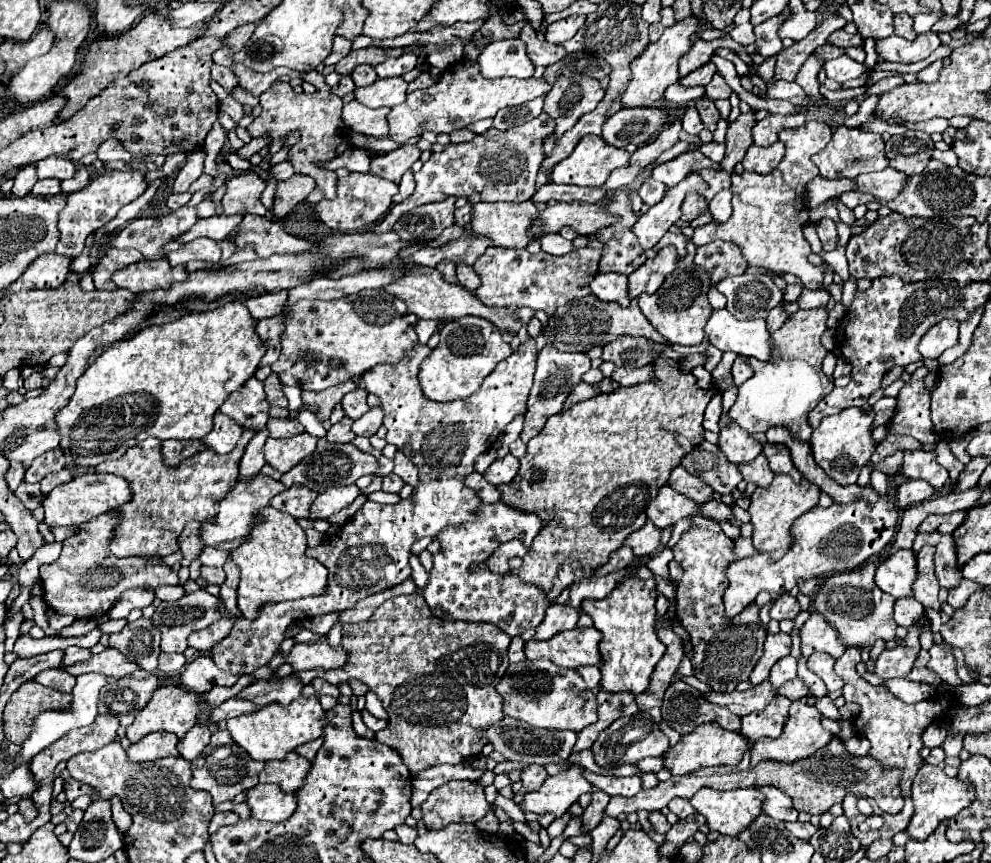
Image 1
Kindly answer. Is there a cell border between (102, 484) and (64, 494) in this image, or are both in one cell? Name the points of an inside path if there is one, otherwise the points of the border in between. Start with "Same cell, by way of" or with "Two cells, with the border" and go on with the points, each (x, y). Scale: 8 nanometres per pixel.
Same cell, by way of (84, 495)

